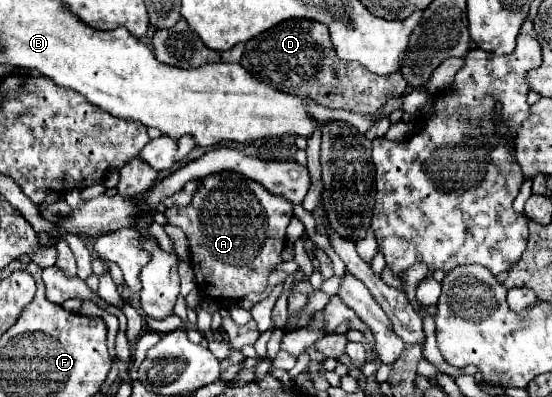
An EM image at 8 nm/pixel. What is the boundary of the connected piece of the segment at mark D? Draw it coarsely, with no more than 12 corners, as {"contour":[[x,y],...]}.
{"contour":[[290,19],[240,65],[278,91],[374,115],[406,89],[334,55],[328,27]]}

